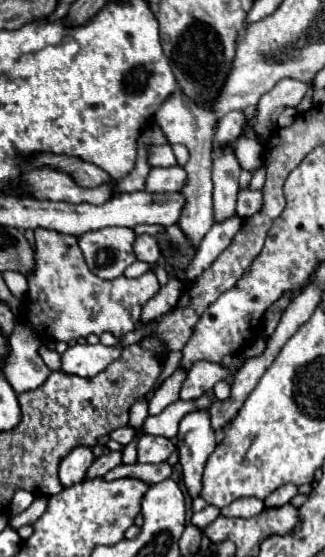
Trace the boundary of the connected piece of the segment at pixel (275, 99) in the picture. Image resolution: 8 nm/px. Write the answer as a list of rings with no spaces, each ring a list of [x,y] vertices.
[[[288,77],[288,79],[282,79],[280,83],[276,83],[276,87],[260,99],[260,103],[256,105],[258,115],[252,121],[258,141],[266,141],[270,137],[272,121],[278,119],[278,115],[282,113],[284,107],[296,107],[302,101],[302,97],[306,95],[306,91],[308,91],[308,85],[304,81]]]

